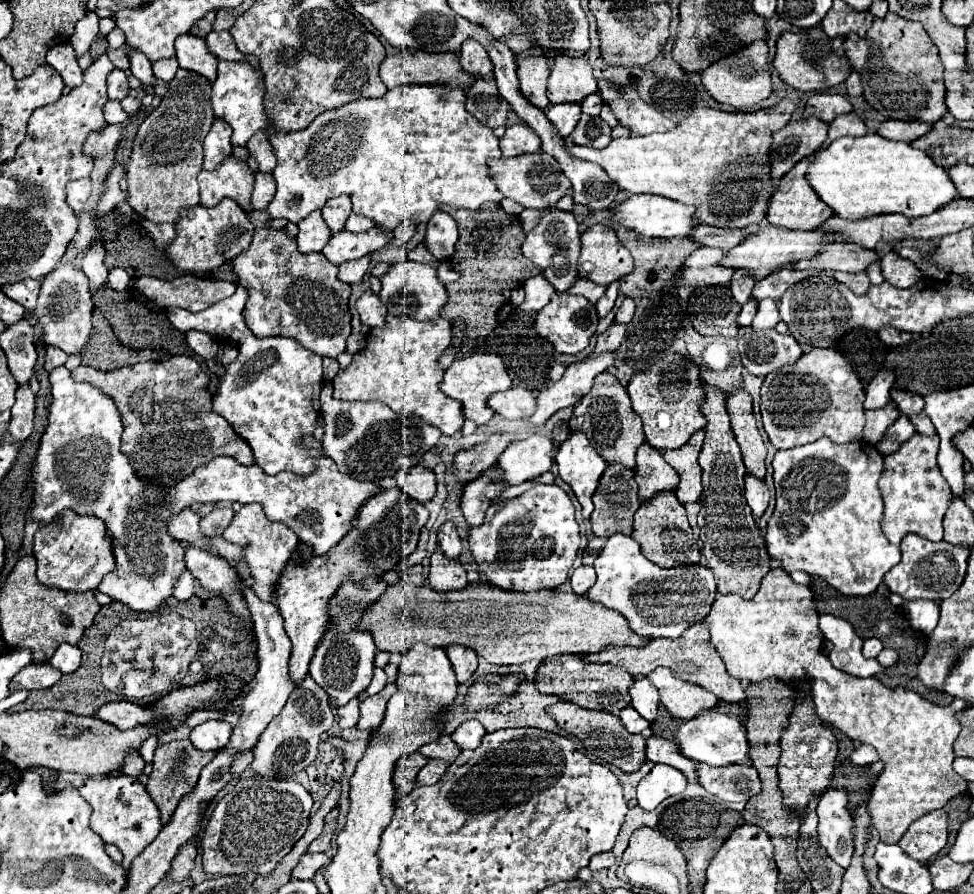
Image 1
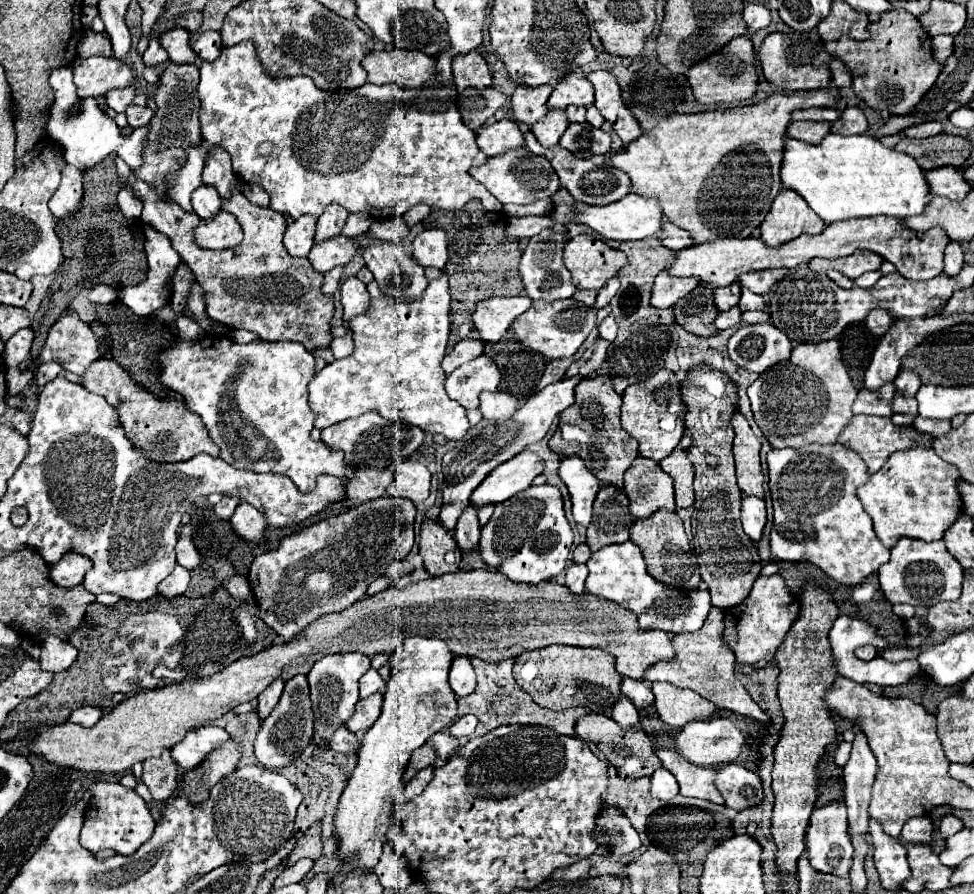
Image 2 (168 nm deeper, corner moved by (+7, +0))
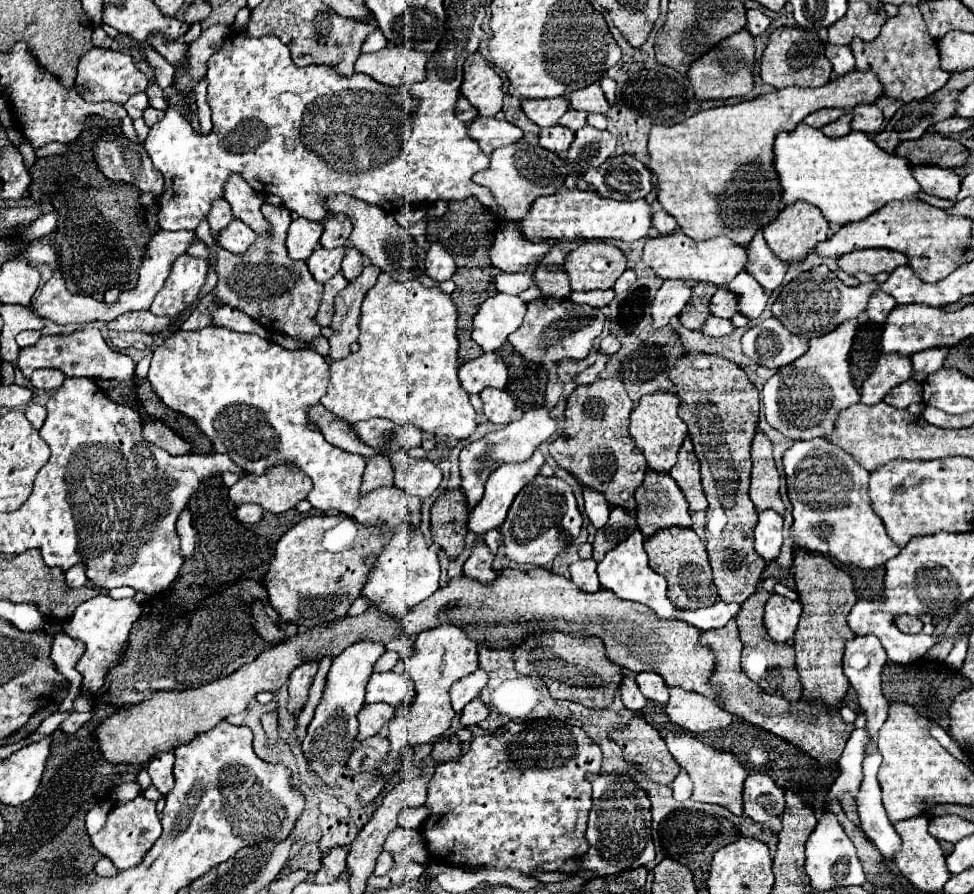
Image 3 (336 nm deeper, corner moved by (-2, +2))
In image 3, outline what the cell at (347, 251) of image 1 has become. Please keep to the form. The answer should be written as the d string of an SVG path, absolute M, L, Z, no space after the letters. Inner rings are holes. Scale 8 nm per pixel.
M335 247L335 249L315 249L311 253L311 257L307 259L309 271L315 277L315 281L325 283L331 275L335 275L341 269L341 261L343 261L343 253L347 251L347 247Z

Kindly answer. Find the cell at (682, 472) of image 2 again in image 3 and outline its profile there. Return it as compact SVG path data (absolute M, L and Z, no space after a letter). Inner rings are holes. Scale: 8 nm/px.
M689 437L683 441L681 451L679 451L679 461L669 471L669 475L677 481L683 495L687 497L689 511L707 509L707 499L705 499L705 493L703 493L701 475L699 475L699 459L695 457L693 443L691 443Z

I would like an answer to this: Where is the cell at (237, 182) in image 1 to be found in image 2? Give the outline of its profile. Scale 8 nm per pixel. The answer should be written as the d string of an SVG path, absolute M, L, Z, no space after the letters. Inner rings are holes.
M202 185L192 193L192 207L200 219L212 219L222 209L222 199L214 187Z

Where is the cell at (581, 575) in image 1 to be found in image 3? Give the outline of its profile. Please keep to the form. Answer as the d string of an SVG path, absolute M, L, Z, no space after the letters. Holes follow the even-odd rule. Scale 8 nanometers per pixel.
M579 559L577 563L573 563L573 565L569 567L569 571L571 571L571 581L573 581L579 589L583 589L583 591L595 593L595 591L601 589L595 569L597 569L597 561L595 561L595 559L587 559L587 561Z

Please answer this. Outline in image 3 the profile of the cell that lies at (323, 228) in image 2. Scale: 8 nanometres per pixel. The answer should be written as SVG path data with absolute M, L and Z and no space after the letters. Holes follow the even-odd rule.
M341 213L333 215L325 221L325 229L323 229L323 235L321 235L321 245L325 249L347 245L349 233L351 233L351 221L347 217L343 217Z

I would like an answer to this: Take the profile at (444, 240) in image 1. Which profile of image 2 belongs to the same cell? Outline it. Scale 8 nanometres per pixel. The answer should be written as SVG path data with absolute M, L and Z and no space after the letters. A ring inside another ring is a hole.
M426 229L422 231L414 243L414 259L422 267L436 267L444 269L448 261L448 249L446 249L446 233L442 229Z

